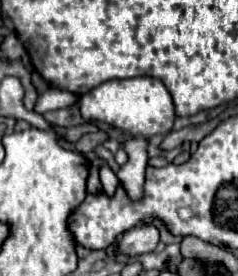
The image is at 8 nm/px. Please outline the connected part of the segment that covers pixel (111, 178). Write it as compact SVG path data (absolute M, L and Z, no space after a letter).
M95 158L91 164L99 170L99 176L101 176L101 184L103 184L105 194L109 194L109 196L111 196L111 194L115 192L117 184L119 184L117 174L115 174L115 172L109 168L109 164L107 164L105 160L101 160L101 158Z

